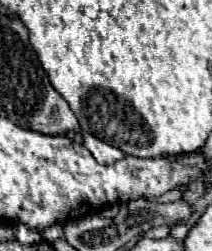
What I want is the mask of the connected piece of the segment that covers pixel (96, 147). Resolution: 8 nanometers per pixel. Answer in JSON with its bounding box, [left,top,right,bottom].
[84,135,124,165]

